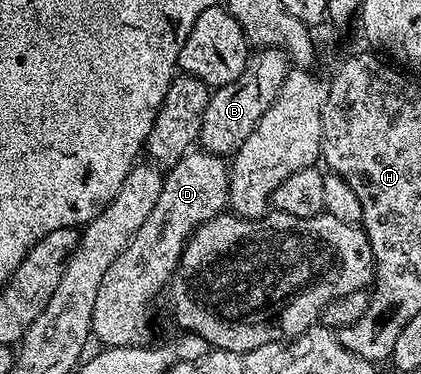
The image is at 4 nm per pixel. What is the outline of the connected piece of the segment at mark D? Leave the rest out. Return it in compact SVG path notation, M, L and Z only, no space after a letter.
M202 151L185 154L176 165L166 170L161 196L157 198L149 219L141 223L141 231L137 231L125 251L109 263L109 271L105 271L101 278L91 324L94 340L99 340L100 346L108 349L130 345L143 347L152 340L151 308L166 290L183 249L197 227L228 208L230 178L229 165L224 158Z

